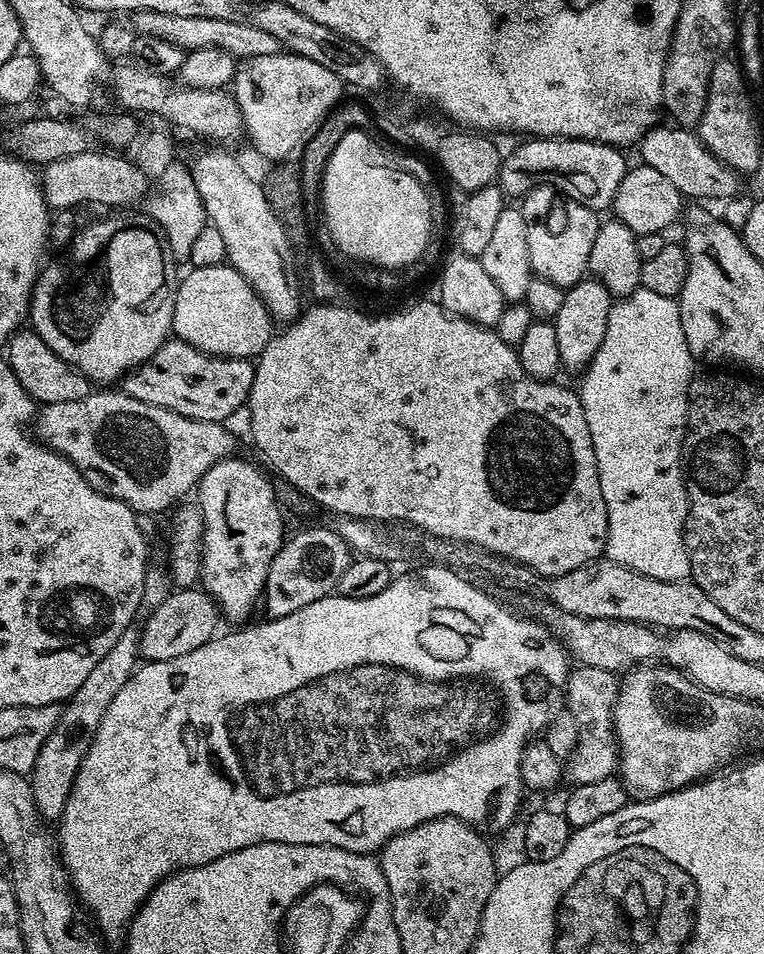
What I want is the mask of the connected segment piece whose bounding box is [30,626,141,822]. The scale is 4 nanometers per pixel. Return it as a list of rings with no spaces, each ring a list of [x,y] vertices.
[[[139,627],[127,628],[122,638],[118,638],[118,642],[114,642],[114,646],[106,650],[106,658],[102,658],[102,662],[98,662],[98,666],[94,666],[90,674],[86,674],[86,682],[82,682],[82,686],[78,686],[76,693],[61,707],[58,722],[54,730],[50,730],[50,738],[46,738],[30,773],[36,809],[45,821],[56,822],[63,817],[64,807],[74,786],[74,778],[82,766],[82,758],[86,758],[90,750],[94,734],[102,718],[106,718],[106,710],[110,710],[114,694],[118,694],[118,690],[126,686],[138,667],[140,634]]]

